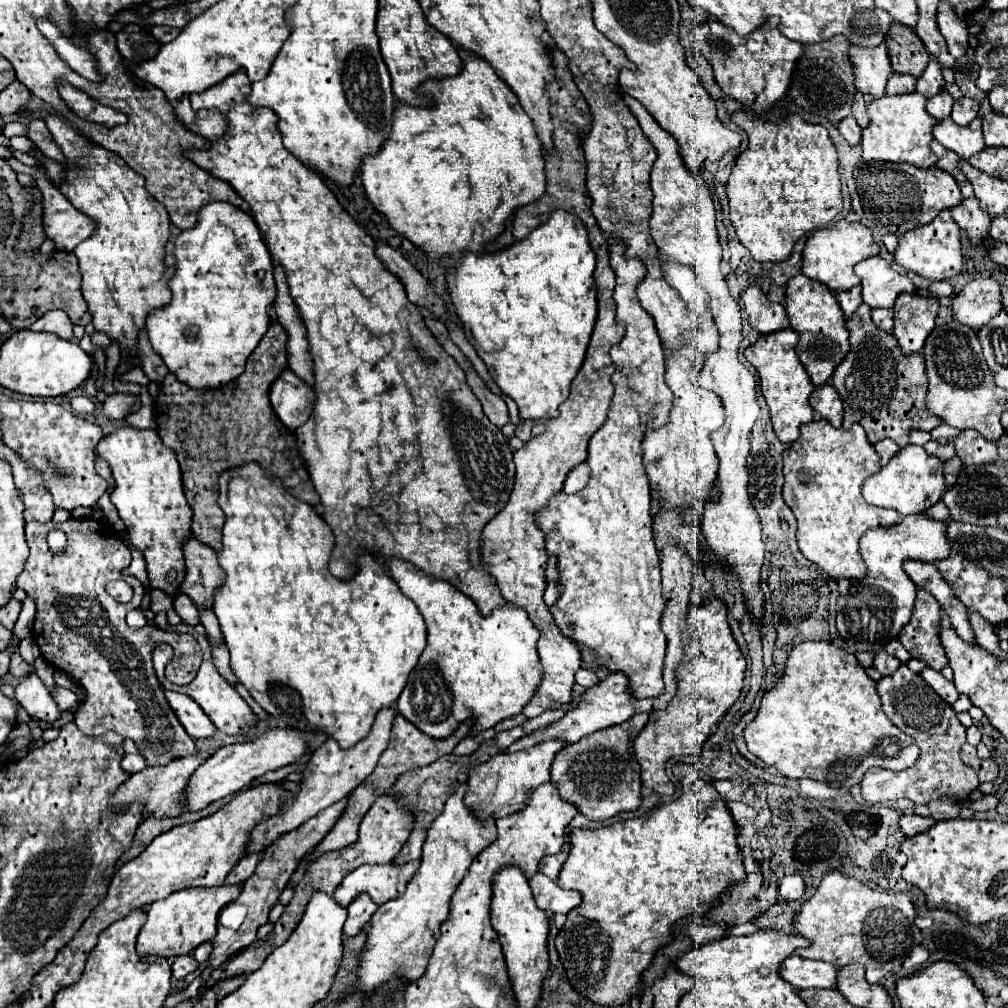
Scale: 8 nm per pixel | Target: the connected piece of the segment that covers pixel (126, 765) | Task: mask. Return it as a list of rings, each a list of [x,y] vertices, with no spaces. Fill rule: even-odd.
[[[137,752],[137,754],[125,754],[123,760],[121,760],[121,768],[123,768],[125,772],[129,772],[129,774],[139,772],[139,770],[143,770],[145,766],[147,766],[147,762],[145,762],[145,758],[141,758],[139,752]]]

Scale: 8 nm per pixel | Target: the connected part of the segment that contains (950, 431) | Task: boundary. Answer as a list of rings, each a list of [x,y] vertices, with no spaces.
[[[943,423],[941,426],[933,429],[930,434],[932,440],[944,442],[953,440],[960,434],[960,432],[961,431],[959,429]]]

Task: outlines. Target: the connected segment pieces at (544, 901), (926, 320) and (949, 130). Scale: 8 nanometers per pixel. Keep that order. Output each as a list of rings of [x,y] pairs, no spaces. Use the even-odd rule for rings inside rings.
[[[537,872],[531,880],[529,886],[533,890],[535,902],[541,910],[551,912],[551,914],[567,914],[569,910],[577,908],[581,904],[581,894],[575,890],[563,890],[557,886],[555,880],[547,878],[545,874]]]
[[[901,294],[893,306],[897,338],[903,354],[919,354],[925,346],[925,338],[935,328],[939,302],[933,296]]]
[[[945,118],[935,126],[933,136],[939,144],[953,150],[955,154],[959,154],[965,160],[969,160],[973,154],[985,150],[979,118],[975,118],[969,126],[957,126],[957,124],[953,124],[951,118]]]

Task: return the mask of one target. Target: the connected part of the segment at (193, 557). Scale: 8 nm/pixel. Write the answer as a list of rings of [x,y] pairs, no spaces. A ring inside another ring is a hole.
[[[191,534],[183,542],[183,556],[187,564],[187,576],[179,586],[179,592],[187,594],[197,606],[211,606],[213,592],[223,580],[215,550],[209,546],[203,546]]]

